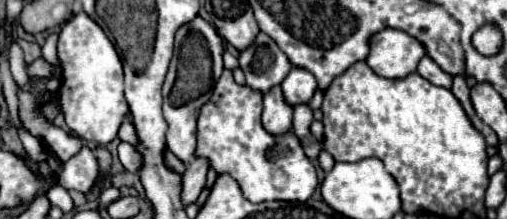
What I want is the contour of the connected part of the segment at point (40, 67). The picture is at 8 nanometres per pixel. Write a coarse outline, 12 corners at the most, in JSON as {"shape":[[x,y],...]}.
{"shape":[[42,57],[26,65],[30,77],[60,75],[60,67],[48,65]]}

